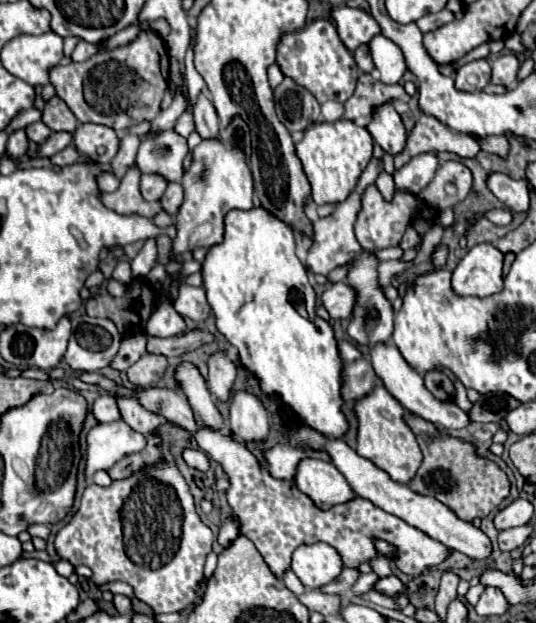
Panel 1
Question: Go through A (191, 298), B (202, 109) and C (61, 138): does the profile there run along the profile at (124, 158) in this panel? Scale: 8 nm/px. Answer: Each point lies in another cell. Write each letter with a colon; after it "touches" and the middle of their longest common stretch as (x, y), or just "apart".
A: apart
B: apart
C: apart

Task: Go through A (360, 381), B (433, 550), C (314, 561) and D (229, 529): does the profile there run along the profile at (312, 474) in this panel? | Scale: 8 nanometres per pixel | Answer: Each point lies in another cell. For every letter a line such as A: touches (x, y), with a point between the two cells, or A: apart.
A: apart
B: touches (314, 499)
C: apart
D: apart

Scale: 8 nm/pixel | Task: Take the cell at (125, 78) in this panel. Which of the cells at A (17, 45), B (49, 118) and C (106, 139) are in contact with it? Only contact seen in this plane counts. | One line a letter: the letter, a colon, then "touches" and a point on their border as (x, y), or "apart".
A: touches (49, 71)
B: touches (69, 108)
C: touches (103, 125)

